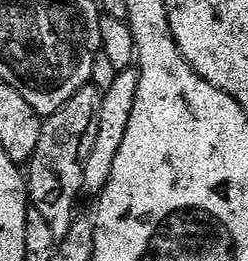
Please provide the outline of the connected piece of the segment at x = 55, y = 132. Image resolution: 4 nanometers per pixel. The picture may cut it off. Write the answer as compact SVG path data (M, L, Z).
M89 85L74 93L74 97L70 97L62 109L47 116L42 125L38 149L34 149L34 157L26 165L30 206L38 209L42 217L46 217L57 240L64 239L66 233L70 233L70 225L78 214L76 202L84 191L86 161L90 158L90 153L94 153L94 144L98 138L103 96L104 93L97 87Z

